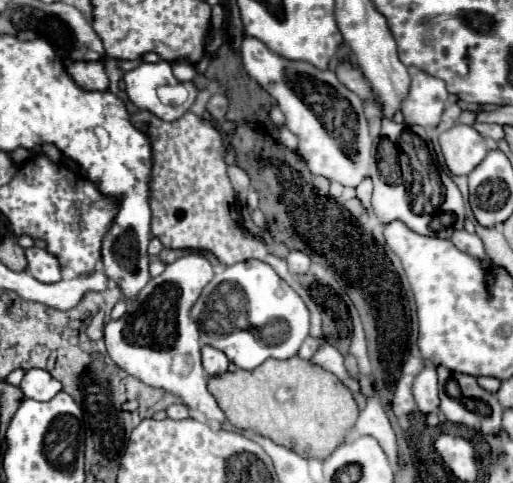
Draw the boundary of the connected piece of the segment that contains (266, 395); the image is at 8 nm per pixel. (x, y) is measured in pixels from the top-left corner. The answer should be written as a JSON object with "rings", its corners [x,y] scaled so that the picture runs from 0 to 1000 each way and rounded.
{"rings":[[[583,737],[559,745],[524,741],[497,766],[466,762],[458,770],[423,774],[423,783],[407,783],[404,803],[454,882],[470,890],[493,890],[517,907],[528,907],[536,919],[556,923],[556,915],[571,915],[567,919],[571,932],[622,952],[634,952],[661,919],[669,919],[673,903],[692,882],[700,861],[688,812],[649,770],[637,770],[634,762],[606,754],[602,745],[591,745]]]}

